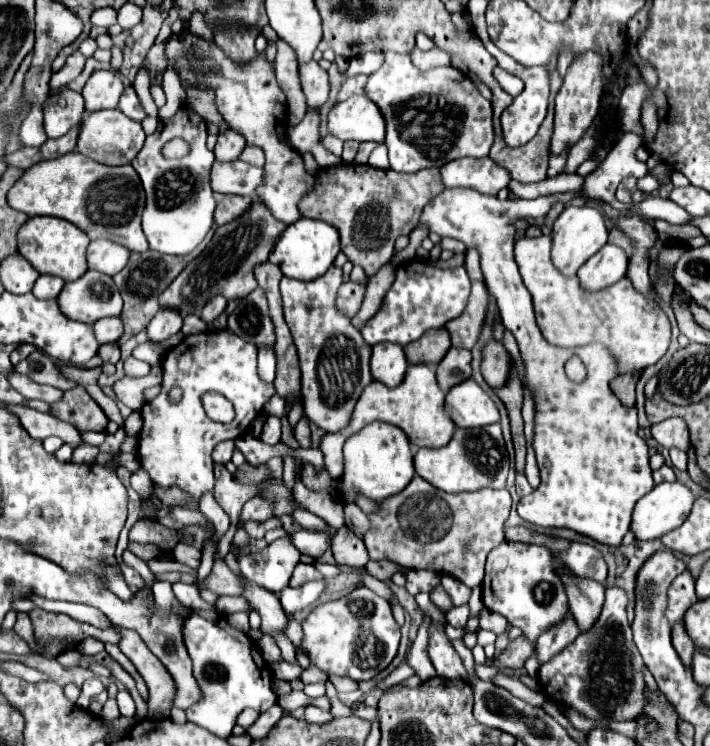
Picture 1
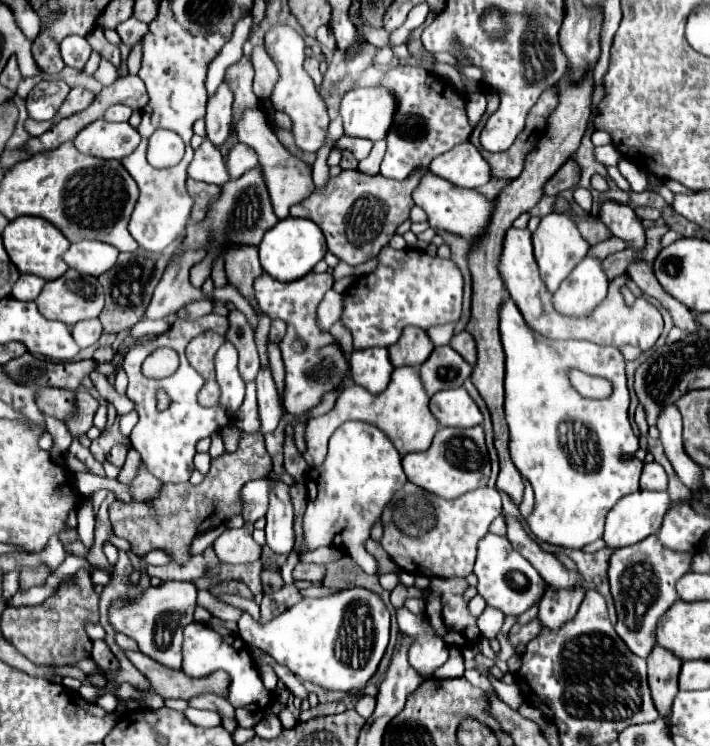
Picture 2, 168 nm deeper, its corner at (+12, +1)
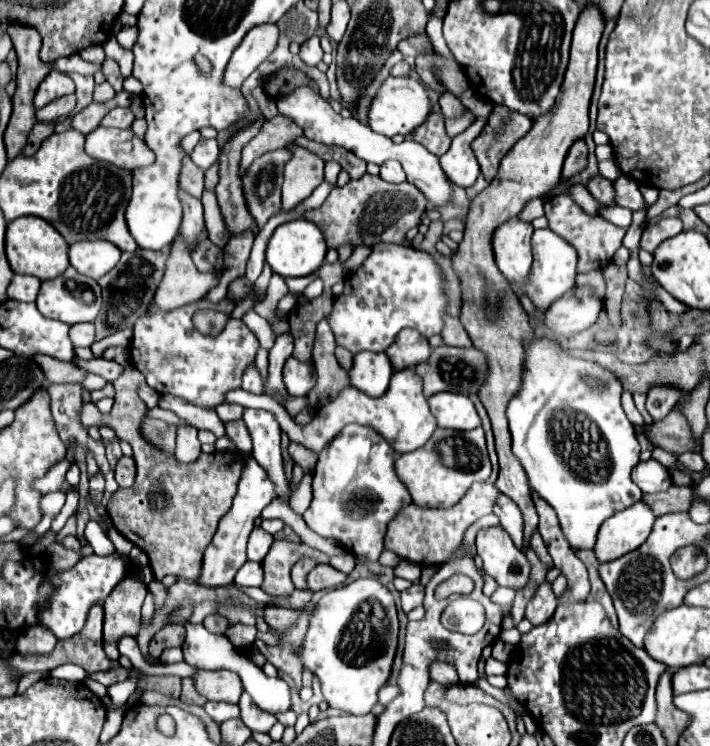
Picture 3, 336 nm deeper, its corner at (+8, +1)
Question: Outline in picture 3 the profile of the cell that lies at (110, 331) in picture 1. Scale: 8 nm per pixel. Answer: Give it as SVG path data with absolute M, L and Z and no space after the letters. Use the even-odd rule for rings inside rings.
M76 323L70 327L70 341L74 347L90 347L94 343L94 325Z

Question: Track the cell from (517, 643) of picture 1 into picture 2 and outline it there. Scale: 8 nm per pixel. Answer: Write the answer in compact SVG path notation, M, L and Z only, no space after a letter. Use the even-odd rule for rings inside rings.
M536 619L532 621L532 623L528 623L528 625L514 625L512 629L510 629L510 643L512 643L512 647L516 649L518 645L526 645L528 641L532 641L538 633L540 633L542 629L540 629L540 623L536 623Z

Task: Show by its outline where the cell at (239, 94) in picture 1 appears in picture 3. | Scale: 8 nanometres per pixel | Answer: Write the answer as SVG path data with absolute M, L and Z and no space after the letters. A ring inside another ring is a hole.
M290 145L290 149L292 159L286 163L282 185L282 209L286 211L296 207L324 181L324 161L318 155L298 145Z

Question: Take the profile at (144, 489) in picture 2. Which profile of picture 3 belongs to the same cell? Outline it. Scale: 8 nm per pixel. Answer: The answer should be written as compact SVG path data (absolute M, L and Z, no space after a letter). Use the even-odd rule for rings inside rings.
M122 457L114 469L116 481L120 487L132 487L134 477L136 477L136 463L132 457Z

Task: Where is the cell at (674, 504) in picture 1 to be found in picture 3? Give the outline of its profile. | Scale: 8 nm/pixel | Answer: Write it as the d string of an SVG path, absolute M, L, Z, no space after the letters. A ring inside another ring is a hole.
M642 501L624 509L622 513L612 515L600 525L598 539L594 545L596 559L600 563L614 561L644 543L644 539L652 531L654 515Z

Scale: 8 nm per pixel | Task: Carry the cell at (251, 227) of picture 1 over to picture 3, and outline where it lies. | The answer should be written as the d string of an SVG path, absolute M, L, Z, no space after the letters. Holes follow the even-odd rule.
M286 147L268 151L254 159L244 177L244 195L248 209L258 227L262 227L272 215L282 211L280 205L280 185L286 161L292 157L292 151Z

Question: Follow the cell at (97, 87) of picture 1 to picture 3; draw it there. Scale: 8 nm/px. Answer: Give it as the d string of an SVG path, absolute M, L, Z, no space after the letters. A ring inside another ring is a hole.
M66 95L60 99L54 99L52 103L48 103L46 107L36 111L36 119L38 121L54 121L58 117L68 117L74 111L76 105L76 97L74 95Z

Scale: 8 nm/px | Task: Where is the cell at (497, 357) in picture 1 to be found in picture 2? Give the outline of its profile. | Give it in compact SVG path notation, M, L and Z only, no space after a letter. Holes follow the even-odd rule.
M462 331L462 333L454 335L450 345L454 347L454 351L458 351L464 357L464 361L468 361L472 367L476 365L476 359L478 359L476 357L476 341L468 331Z

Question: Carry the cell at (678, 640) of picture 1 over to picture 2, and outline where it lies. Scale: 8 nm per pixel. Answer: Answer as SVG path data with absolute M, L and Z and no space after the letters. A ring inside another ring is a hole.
M656 645L652 657L648 657L648 685L652 691L654 705L660 717L670 715L672 699L678 693L678 675L682 659L662 645Z

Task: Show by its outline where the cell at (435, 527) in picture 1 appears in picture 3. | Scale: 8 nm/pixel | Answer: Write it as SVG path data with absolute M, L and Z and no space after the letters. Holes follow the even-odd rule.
M474 483L466 495L448 509L422 509L416 505L404 507L388 525L384 547L394 551L406 561L418 565L438 565L446 563L452 553L462 545L464 531L484 515L492 513L492 503L496 503L500 491L490 483Z

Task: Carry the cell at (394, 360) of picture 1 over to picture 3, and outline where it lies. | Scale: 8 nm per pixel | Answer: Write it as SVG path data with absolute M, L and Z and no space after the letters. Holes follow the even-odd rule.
M362 351L362 353L354 355L352 369L348 371L350 385L370 397L380 397L388 389L392 371L394 369L392 369L386 353Z

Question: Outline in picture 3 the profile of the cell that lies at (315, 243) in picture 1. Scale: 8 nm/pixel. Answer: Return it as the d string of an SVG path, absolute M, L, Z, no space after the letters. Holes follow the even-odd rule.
M298 219L298 221L288 221L274 231L266 249L266 261L270 263L272 271L282 277L306 277L320 269L326 249L328 247L324 243L322 231L314 223L306 219Z

